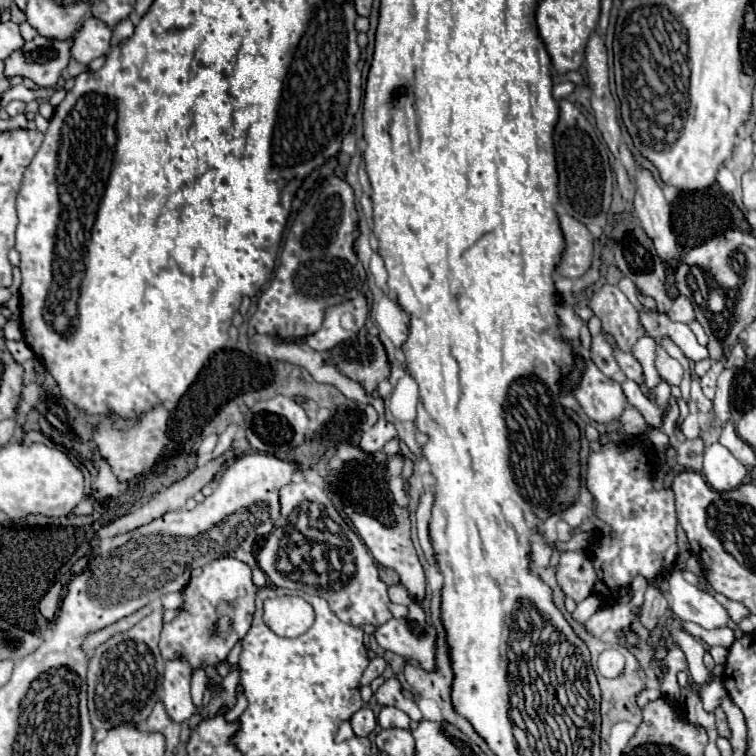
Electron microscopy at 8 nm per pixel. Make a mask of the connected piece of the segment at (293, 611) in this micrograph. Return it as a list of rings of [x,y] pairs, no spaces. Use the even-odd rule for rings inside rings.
[[[282,596],[264,603],[263,619],[277,635],[297,637],[313,625],[315,613],[303,597]]]

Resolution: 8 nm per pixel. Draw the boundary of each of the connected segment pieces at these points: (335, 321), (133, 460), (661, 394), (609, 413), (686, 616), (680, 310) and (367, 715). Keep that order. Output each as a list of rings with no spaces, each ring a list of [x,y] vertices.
[[[357,295],[351,301],[333,305],[325,311],[321,329],[317,333],[309,335],[305,341],[315,351],[329,351],[337,343],[357,335],[359,329],[365,325],[367,313],[369,313],[367,299],[363,295]]]
[[[155,407],[147,413],[143,413],[139,417],[139,423],[129,431],[115,431],[111,427],[109,417],[105,417],[105,421],[95,429],[93,437],[97,439],[97,447],[99,447],[101,455],[109,461],[113,473],[119,479],[135,479],[135,475],[153,471],[161,463],[163,445],[167,443],[167,437],[165,437],[167,419],[169,419],[169,413],[163,407]]]
[[[661,381],[655,389],[651,389],[651,393],[655,395],[655,403],[657,403],[659,407],[667,405],[667,401],[671,399],[671,389],[669,389],[669,385],[667,385],[665,381]]]
[[[587,359],[587,367],[583,373],[581,383],[573,391],[583,411],[589,419],[597,423],[611,423],[619,421],[625,407],[629,405],[623,389],[619,383],[613,383],[609,377],[601,375],[593,361]]]
[[[677,565],[667,571],[665,579],[669,583],[671,609],[675,617],[679,617],[681,621],[699,623],[705,629],[717,629],[727,625],[727,609],[701,587],[689,585]]]
[[[677,295],[677,299],[673,301],[673,307],[667,311],[667,317],[671,321],[679,321],[689,325],[691,321],[695,321],[695,313],[693,313],[693,305],[685,295]]]
[[[361,707],[357,713],[353,713],[349,723],[351,723],[357,737],[367,737],[377,727],[377,719],[369,707]]]

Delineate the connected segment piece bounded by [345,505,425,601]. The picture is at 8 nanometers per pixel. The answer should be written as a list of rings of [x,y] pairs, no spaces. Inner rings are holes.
[[[393,505],[393,513],[395,513],[395,525],[393,527],[385,527],[383,523],[379,523],[377,519],[365,515],[365,513],[357,513],[355,509],[351,507],[345,507],[345,511],[349,513],[359,537],[363,539],[363,543],[369,547],[369,551],[373,553],[375,561],[385,565],[385,567],[391,567],[399,573],[401,577],[401,583],[409,589],[411,597],[421,601],[425,597],[425,573],[423,573],[423,567],[417,559],[417,553],[413,549],[413,543],[411,543],[411,533],[409,533],[409,513],[397,505]]]

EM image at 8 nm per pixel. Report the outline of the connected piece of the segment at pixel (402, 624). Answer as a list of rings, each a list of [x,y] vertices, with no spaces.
[[[417,603],[409,605],[409,615],[405,619],[389,619],[379,625],[373,635],[383,649],[409,657],[427,671],[435,669],[435,629]]]

